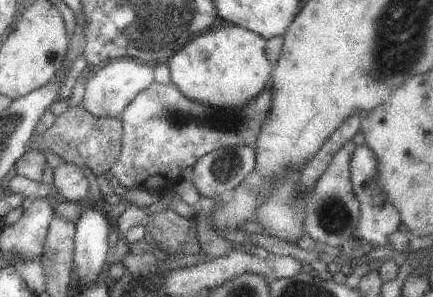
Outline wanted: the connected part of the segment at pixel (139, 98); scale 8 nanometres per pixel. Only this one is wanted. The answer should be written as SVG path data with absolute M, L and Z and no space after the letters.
M153 82L150 87L142 89L126 105L121 112L121 133L119 138L118 157L116 161L108 167L110 174L109 181L121 185L126 190L138 189L140 191L163 191L168 192L172 185L182 179L181 173L186 167L194 166L194 163L212 151L222 148L232 147L254 147L258 131L262 129L261 121L266 121L266 115L270 111L270 85L262 89L252 101L248 101L242 107L230 107L230 109L220 109L220 107L210 107L198 101L191 101L180 94L180 91L171 85L157 84Z

